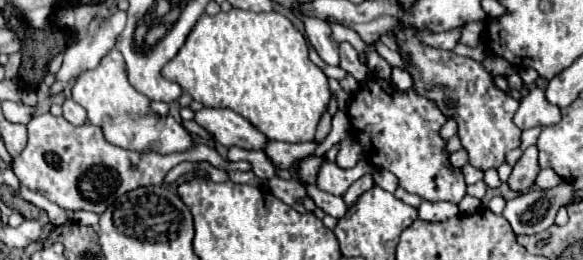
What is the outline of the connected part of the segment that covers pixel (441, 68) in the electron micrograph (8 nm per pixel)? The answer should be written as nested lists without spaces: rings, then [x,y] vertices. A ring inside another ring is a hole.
[[[395,28],[393,36],[397,38],[401,56],[405,54],[405,70],[413,78],[413,90],[419,96],[431,100],[443,116],[455,118],[459,126],[457,136],[463,144],[463,150],[467,150],[469,164],[483,172],[489,168],[499,168],[505,162],[505,154],[519,146],[521,130],[513,124],[519,102],[495,86],[493,76],[483,68],[483,64],[465,56],[457,56],[453,50],[425,46],[419,40],[417,28]]]

